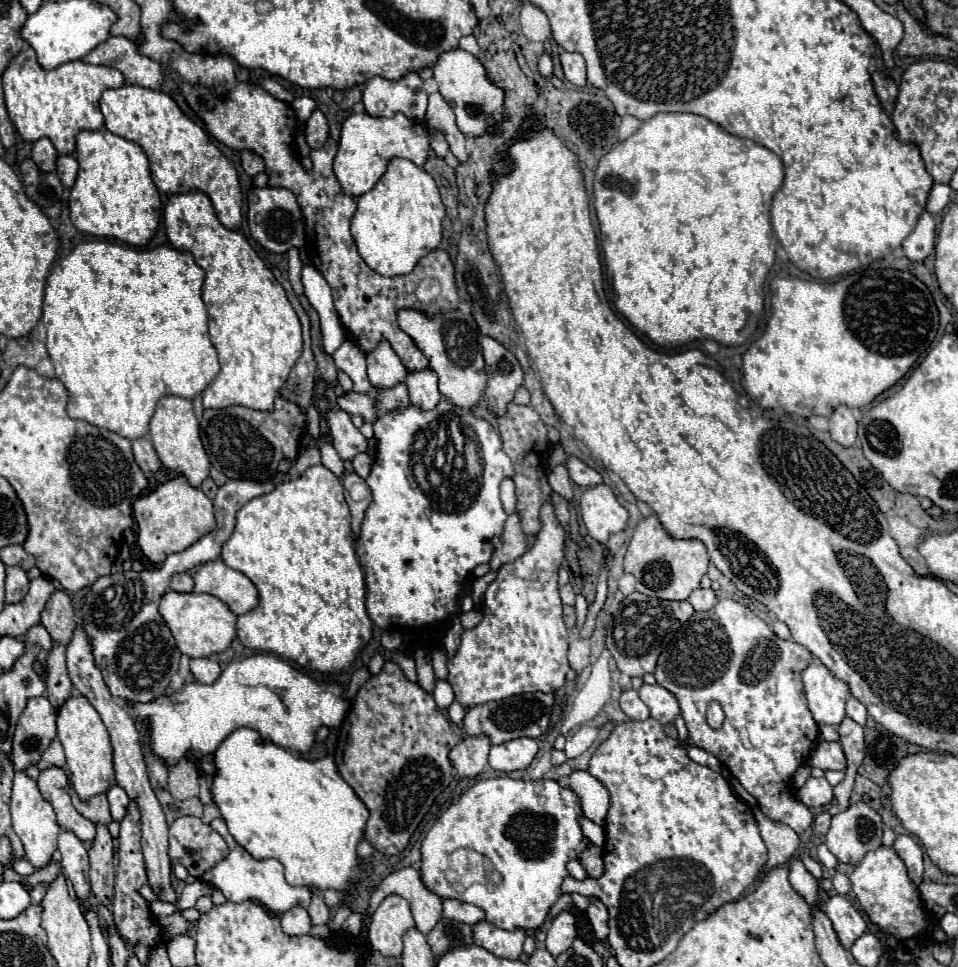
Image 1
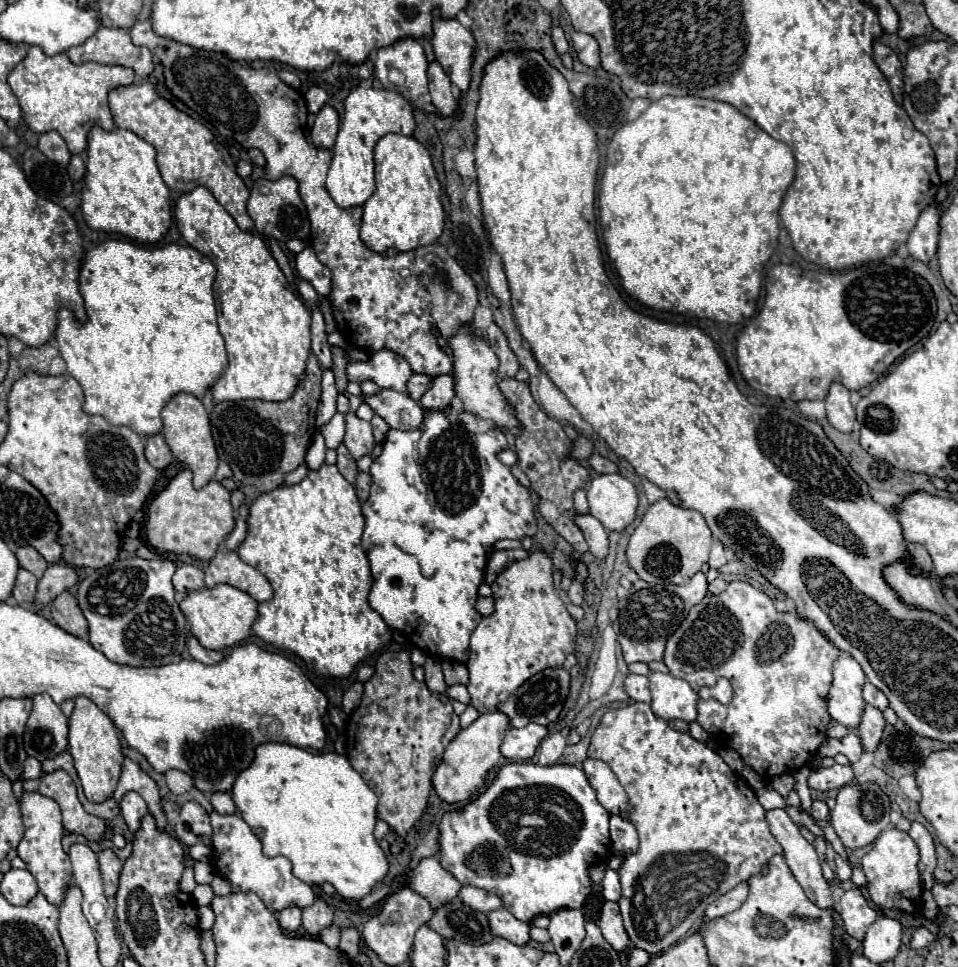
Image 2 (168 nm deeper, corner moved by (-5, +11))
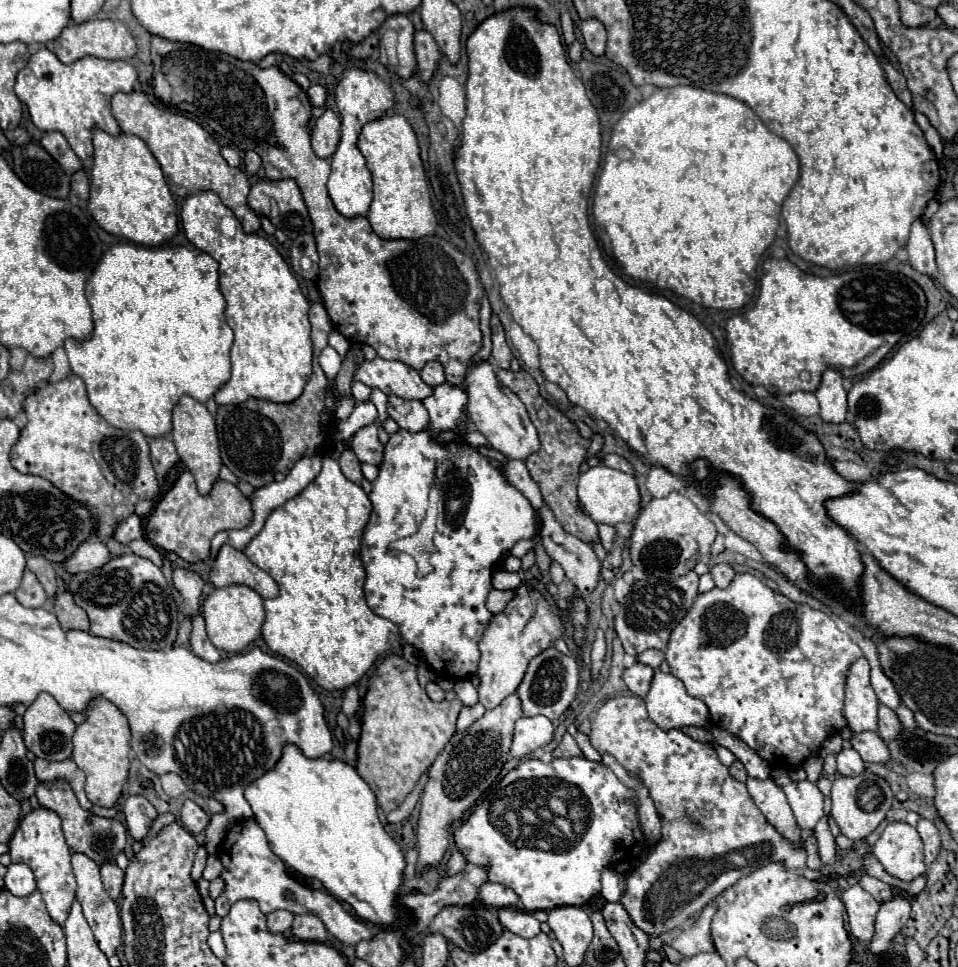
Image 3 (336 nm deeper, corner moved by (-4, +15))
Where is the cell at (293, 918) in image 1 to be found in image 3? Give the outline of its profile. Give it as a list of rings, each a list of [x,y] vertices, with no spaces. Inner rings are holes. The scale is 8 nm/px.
[[[277,910],[277,912],[271,912],[267,914],[267,928],[269,932],[273,934],[283,934],[291,928],[293,924],[293,914],[291,912],[285,912],[285,910]]]

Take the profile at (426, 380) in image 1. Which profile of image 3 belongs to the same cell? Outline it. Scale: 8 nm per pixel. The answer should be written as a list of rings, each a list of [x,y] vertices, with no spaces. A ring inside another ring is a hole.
[[[441,384],[433,388],[433,394],[423,400],[429,418],[431,418],[431,428],[435,430],[461,430],[467,424],[467,394],[449,384]]]

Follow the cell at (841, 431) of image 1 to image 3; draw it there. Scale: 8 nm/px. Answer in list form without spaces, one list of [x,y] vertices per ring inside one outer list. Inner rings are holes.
[[[827,368],[823,372],[819,388],[815,390],[815,396],[817,396],[819,406],[821,406],[819,416],[825,422],[839,424],[839,422],[845,420],[845,414],[847,414],[847,392],[845,392],[841,382],[843,382],[841,374],[837,370],[833,370],[833,368]]]

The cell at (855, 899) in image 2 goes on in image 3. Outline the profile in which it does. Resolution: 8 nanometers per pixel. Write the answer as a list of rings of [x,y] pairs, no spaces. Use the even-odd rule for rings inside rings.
[[[857,884],[843,892],[843,904],[847,908],[851,934],[857,940],[869,944],[875,936],[875,916],[879,910],[879,902]]]

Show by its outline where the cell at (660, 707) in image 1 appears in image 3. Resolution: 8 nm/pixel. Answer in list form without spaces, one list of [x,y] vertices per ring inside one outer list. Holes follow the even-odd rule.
[[[655,672],[651,682],[651,690],[645,696],[649,718],[661,730],[673,730],[683,726],[699,726],[709,728],[709,710],[699,700],[687,694],[683,682],[673,674]]]

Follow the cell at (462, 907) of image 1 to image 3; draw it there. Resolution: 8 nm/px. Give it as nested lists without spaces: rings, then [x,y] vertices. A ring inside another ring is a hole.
[[[487,882],[481,886],[479,900],[491,908],[507,908],[507,906],[519,904],[519,896],[511,888],[503,884],[493,884],[493,882]]]

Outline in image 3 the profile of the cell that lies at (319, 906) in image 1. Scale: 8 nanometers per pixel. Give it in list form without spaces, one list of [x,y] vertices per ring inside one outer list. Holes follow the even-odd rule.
[[[313,914],[295,916],[291,932],[293,932],[295,938],[307,940],[307,942],[325,942],[327,940],[325,924],[317,916],[313,916]]]

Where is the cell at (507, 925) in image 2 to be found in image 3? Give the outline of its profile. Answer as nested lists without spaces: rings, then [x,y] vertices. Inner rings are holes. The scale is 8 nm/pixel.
[[[501,908],[499,910],[499,920],[501,920],[505,930],[509,930],[513,934],[519,934],[523,938],[533,938],[541,932],[539,926],[537,926],[537,918],[531,912],[525,912],[525,910]]]

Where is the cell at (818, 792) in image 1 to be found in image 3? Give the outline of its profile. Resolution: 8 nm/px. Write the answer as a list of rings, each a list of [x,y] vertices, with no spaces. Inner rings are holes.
[[[841,750],[837,754],[837,770],[841,776],[859,776],[861,772],[865,772],[865,762],[861,760],[857,750]]]

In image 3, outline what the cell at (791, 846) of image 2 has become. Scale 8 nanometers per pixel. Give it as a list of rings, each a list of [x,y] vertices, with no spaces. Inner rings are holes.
[[[749,776],[745,784],[753,802],[763,812],[763,816],[777,828],[777,832],[781,832],[793,844],[801,844],[803,832],[801,828],[797,828],[797,820],[793,820],[793,812],[789,808],[789,802],[785,800],[783,790],[771,778],[757,780]]]

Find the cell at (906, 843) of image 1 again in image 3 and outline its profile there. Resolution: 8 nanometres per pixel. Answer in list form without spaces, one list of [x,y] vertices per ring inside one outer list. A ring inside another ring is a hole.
[[[921,818],[919,824],[917,824],[917,832],[921,834],[921,840],[923,840],[923,844],[925,844],[925,862],[927,862],[927,864],[933,864],[933,860],[937,858],[939,848],[941,848],[939,830],[935,828],[935,824],[933,824],[931,820]]]

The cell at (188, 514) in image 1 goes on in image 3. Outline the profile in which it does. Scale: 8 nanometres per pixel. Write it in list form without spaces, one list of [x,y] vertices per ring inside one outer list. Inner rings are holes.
[[[185,470],[175,482],[175,486],[161,498],[161,502],[151,512],[145,526],[145,536],[153,546],[165,552],[175,552],[185,562],[195,564],[199,560],[209,558],[209,544],[217,532],[247,528],[251,524],[251,518],[253,518],[251,500],[243,496],[235,484],[217,480],[211,494],[201,496],[197,492],[193,474]]]

